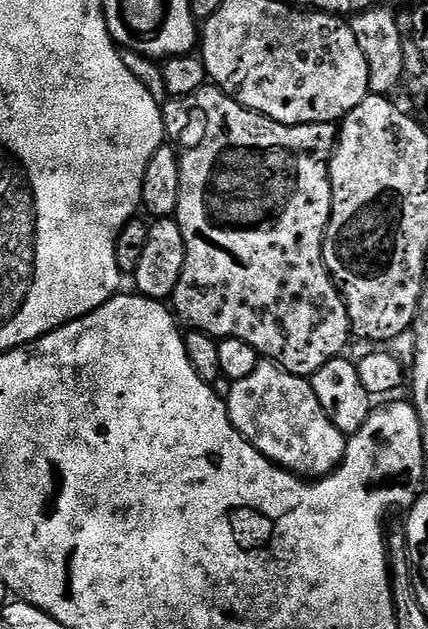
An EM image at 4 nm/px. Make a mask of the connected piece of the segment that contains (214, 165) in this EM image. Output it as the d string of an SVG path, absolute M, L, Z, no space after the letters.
M215 86L202 87L189 96L173 96L163 105L162 111L165 133L171 139L172 136L176 139L174 147L180 154L180 173L182 174L182 186L178 194L178 206L174 219L176 225L182 230L184 265L182 274L178 278L178 286L172 291L170 297L170 304L175 315L185 325L188 323L189 329L202 332L217 341L226 338L242 338L242 342L250 342L250 346L254 346L254 350L259 352L261 357L267 358L273 364L279 364L281 368L285 368L287 372L295 376L310 378L318 370L322 370L326 362L343 357L344 347L347 346L348 340L353 339L352 327L344 295L333 282L330 270L324 261L324 235L332 213L332 187L328 164L332 161L332 150L336 147L337 125L286 126L279 124L270 118L251 112L248 108L243 108L237 100L231 100L226 93Z

